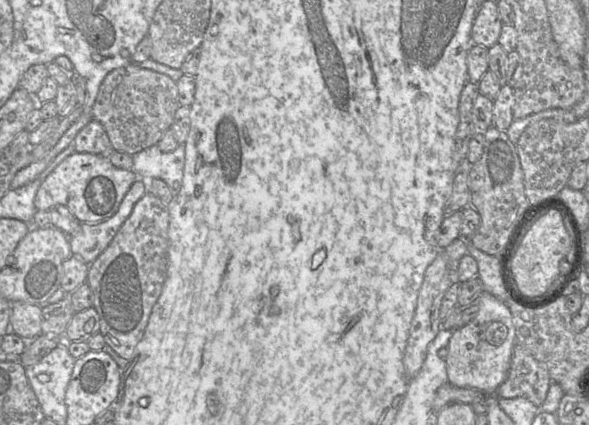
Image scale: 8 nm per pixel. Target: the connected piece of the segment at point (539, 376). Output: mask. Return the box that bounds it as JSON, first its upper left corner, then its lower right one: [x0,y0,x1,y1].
[498,344,552,407]

